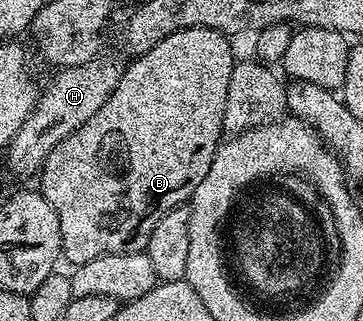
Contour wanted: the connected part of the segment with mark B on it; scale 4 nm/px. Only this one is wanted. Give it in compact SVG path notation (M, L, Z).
M179 29L174 35L162 39L150 51L127 62L118 87L102 103L102 107L78 131L74 131L62 143L58 143L48 153L44 167L38 174L39 192L54 207L60 224L60 248L63 260L69 261L69 266L75 267L82 263L90 263L90 259L98 259L98 255L114 255L115 253L142 253L147 250L148 240L162 215L171 209L179 209L191 198L192 193L206 179L206 171L210 171L210 163L214 159L216 149L220 146L224 133L224 112L226 111L226 91L230 87L230 75L234 64L232 45L227 36L213 29Z

